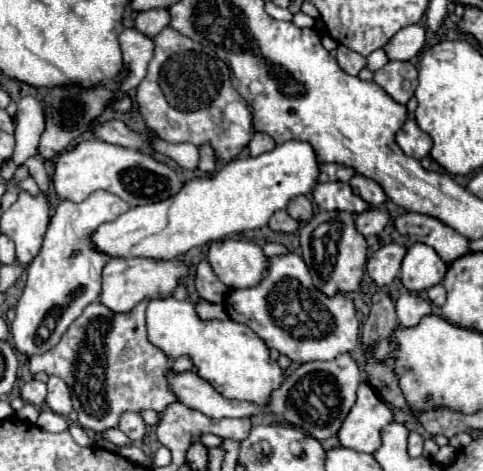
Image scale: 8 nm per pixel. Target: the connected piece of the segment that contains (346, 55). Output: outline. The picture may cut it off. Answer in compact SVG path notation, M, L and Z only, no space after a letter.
M344 45L338 47L336 59L338 59L340 67L342 67L348 75L358 75L358 71L366 67L366 57L360 55L360 53L356 53L356 51L350 51L350 49L344 47Z

